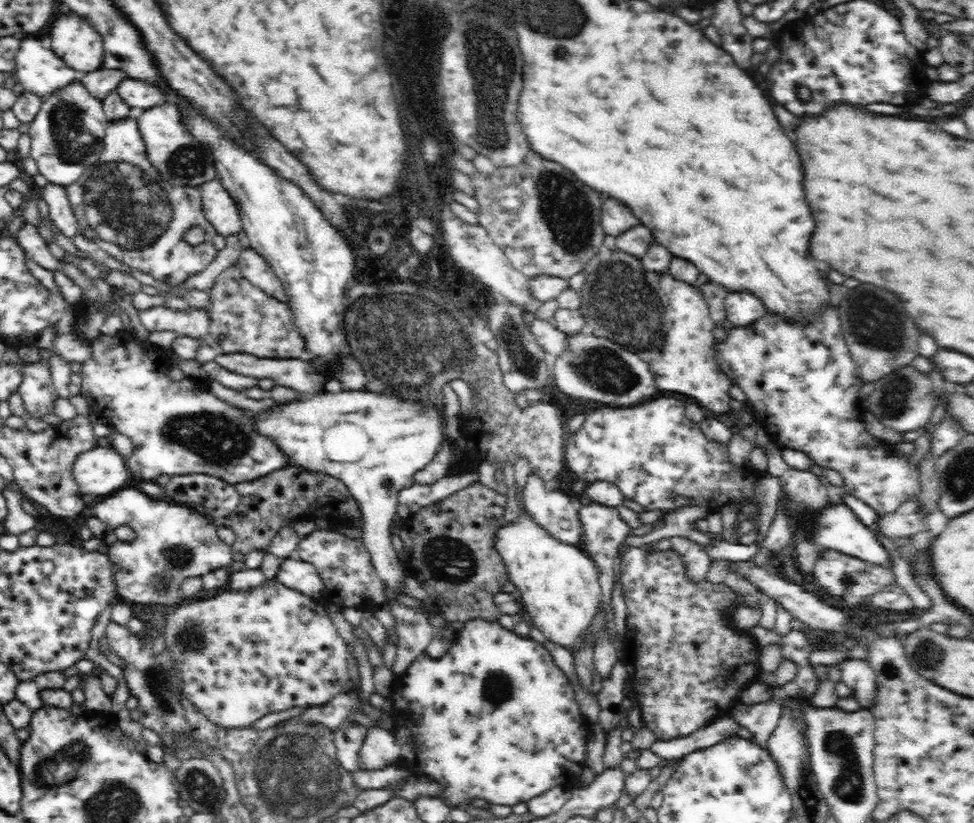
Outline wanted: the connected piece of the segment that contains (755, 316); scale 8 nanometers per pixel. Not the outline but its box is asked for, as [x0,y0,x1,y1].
[725,292,767,327]

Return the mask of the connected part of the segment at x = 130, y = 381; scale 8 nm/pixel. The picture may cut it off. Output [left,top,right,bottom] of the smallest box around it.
[81,335,287,485]

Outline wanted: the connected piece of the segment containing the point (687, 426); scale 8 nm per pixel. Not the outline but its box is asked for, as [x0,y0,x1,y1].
[565,398,758,511]

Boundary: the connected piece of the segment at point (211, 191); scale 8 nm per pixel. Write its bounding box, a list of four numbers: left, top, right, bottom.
[199,178,242,238]

